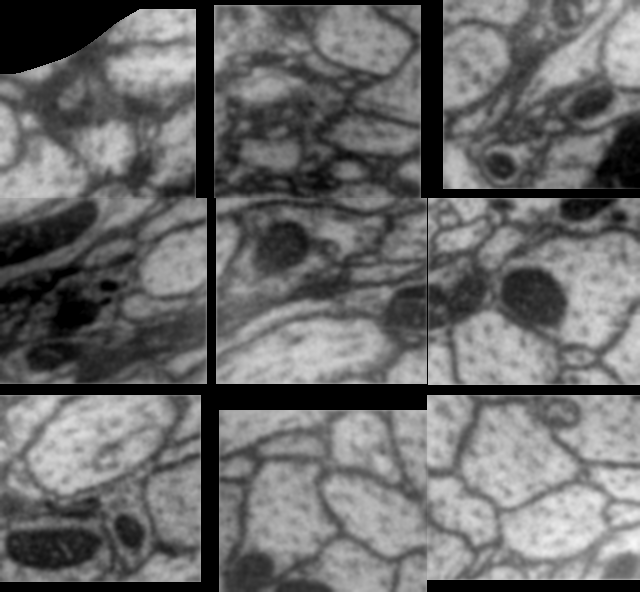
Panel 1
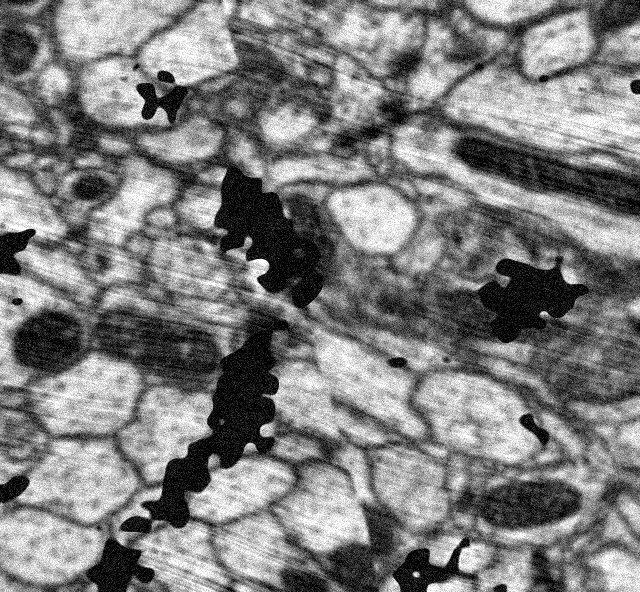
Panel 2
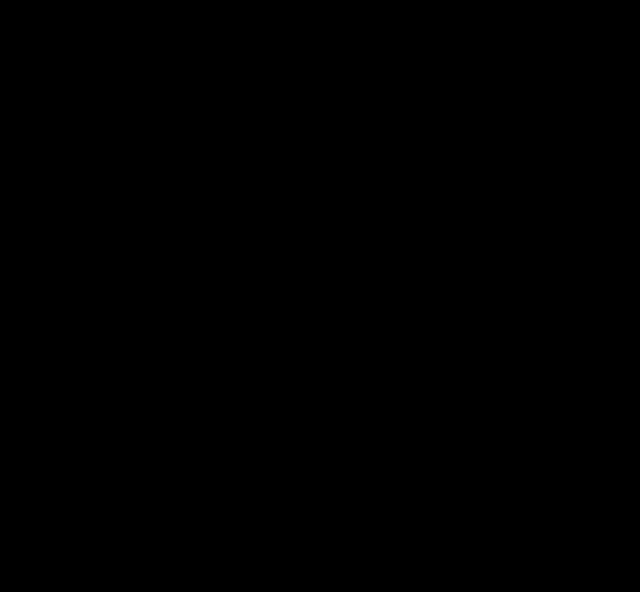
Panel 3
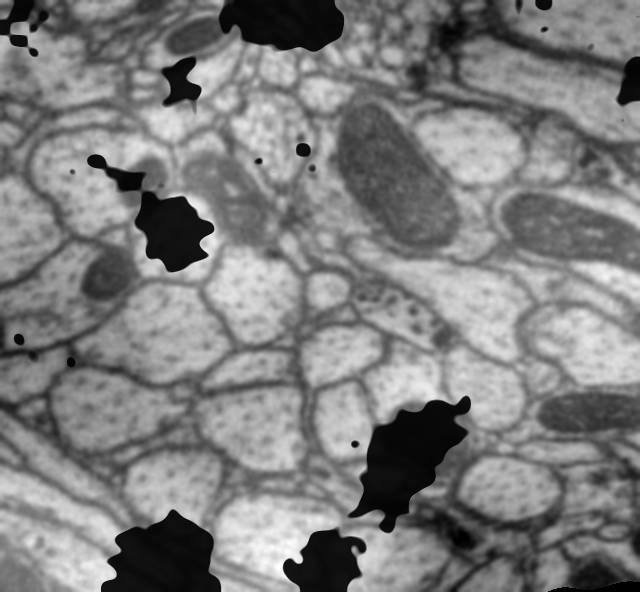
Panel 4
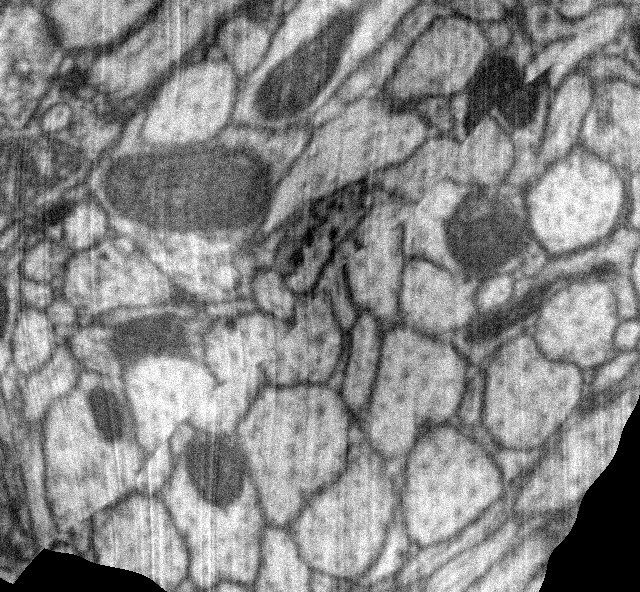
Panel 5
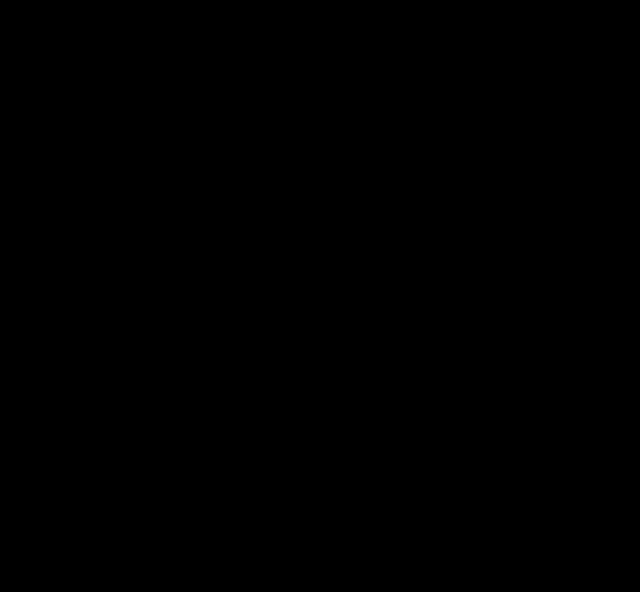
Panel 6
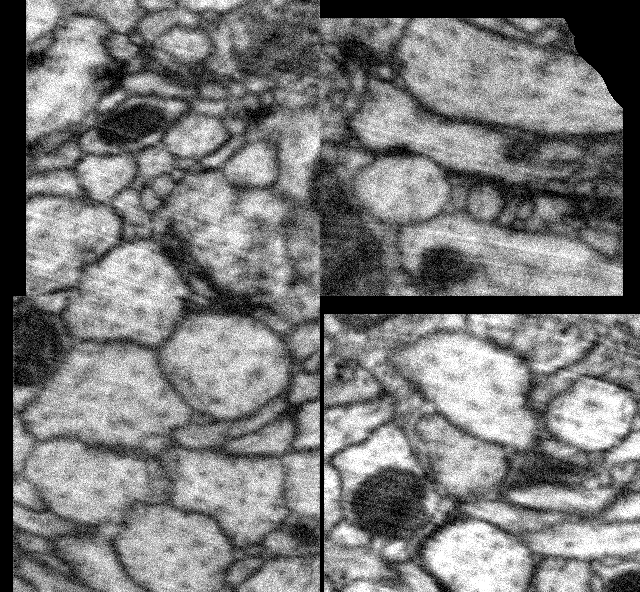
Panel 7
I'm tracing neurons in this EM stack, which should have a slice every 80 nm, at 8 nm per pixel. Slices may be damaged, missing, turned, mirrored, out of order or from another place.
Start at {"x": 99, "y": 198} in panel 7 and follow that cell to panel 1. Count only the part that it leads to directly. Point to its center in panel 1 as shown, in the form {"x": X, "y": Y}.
{"x": 448, "y": 164}

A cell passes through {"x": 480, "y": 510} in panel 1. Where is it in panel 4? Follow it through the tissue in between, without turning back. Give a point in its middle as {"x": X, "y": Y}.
{"x": 244, "y": 369}

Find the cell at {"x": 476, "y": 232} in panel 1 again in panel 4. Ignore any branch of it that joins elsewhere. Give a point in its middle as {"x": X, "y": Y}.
{"x": 162, "y": 120}

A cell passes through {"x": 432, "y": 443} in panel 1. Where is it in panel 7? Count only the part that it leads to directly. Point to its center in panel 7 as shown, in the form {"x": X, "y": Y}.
{"x": 227, "y": 363}

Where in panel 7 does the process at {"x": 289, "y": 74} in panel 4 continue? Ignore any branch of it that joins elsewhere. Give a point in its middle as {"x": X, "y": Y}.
{"x": 188, "y": 135}

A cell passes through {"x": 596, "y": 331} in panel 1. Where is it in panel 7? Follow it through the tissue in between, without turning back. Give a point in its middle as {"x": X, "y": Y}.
{"x": 40, "y": 244}

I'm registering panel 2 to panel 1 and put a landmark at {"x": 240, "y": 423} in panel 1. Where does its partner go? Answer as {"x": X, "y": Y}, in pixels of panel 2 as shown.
{"x": 358, "y": 390}

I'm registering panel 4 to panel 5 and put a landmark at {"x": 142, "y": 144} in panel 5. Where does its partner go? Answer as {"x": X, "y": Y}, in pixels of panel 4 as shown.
{"x": 409, "y": 119}

